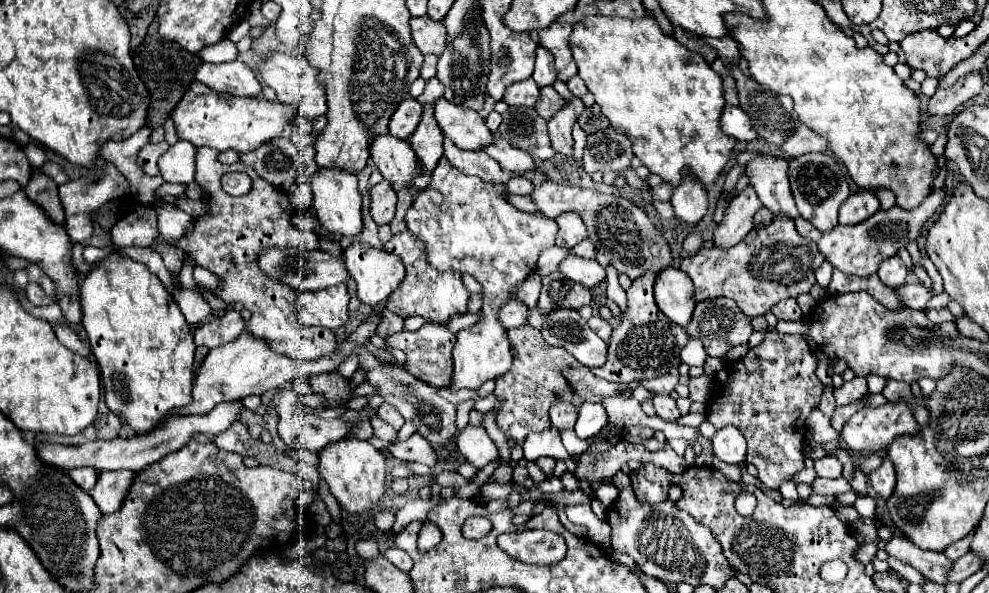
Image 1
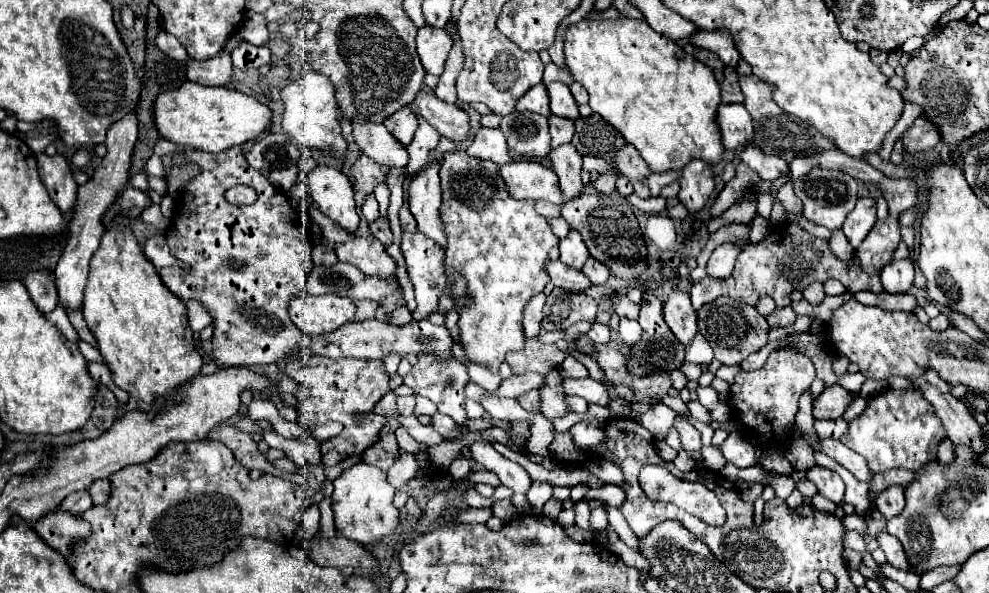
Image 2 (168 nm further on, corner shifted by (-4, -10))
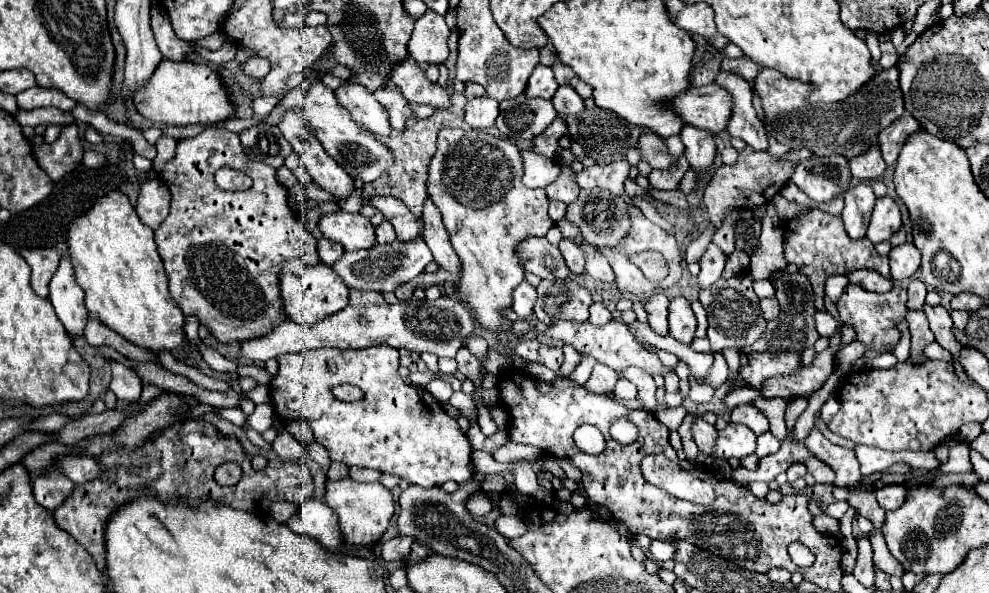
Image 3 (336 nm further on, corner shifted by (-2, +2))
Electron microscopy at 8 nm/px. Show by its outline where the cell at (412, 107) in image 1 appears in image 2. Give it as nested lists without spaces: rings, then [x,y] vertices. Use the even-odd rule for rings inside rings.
[[[403,106],[399,112],[395,112],[393,116],[385,120],[385,126],[403,146],[409,146],[419,124],[417,124],[417,116],[413,114],[413,110],[409,106]]]

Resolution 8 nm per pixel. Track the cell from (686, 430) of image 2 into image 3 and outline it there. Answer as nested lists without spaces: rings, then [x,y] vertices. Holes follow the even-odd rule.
[[[695,418],[695,422],[691,424],[691,434],[693,434],[693,440],[697,444],[697,448],[709,456],[711,448],[713,448],[713,438],[717,438],[717,430],[715,426],[707,424],[703,418]]]

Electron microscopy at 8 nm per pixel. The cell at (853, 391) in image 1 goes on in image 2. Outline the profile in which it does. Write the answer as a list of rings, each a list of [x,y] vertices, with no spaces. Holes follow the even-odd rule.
[[[837,384],[827,386],[813,400],[813,416],[817,416],[817,418],[829,418],[829,420],[841,418],[841,414],[849,406],[849,402],[851,402],[851,394],[847,390],[843,390]]]

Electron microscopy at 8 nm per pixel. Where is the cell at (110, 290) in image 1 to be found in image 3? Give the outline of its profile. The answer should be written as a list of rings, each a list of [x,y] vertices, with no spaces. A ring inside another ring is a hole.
[[[109,192],[97,204],[77,218],[67,232],[67,246],[71,252],[71,260],[75,266],[75,278],[79,286],[85,290],[85,306],[93,312],[105,326],[121,334],[125,340],[139,348],[147,348],[151,354],[159,354],[161,350],[175,352],[179,346],[185,344],[185,316],[181,308],[175,304],[167,276],[157,254],[157,246],[153,240],[153,230],[141,224],[135,208],[129,204],[127,196],[121,192]]]

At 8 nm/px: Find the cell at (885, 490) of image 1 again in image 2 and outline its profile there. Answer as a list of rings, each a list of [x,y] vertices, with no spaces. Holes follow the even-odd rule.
[[[891,486],[885,492],[881,492],[875,500],[875,508],[889,520],[893,516],[897,516],[905,506],[905,496],[903,496],[903,488],[901,486]]]

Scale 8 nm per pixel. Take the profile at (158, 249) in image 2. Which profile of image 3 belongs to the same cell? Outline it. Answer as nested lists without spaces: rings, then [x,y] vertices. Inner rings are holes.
[[[149,180],[141,184],[139,200],[137,200],[137,214],[139,220],[149,226],[151,230],[157,230],[159,224],[167,218],[169,214],[169,188],[163,182]]]

